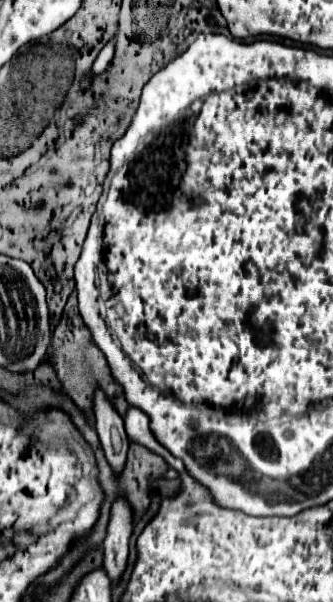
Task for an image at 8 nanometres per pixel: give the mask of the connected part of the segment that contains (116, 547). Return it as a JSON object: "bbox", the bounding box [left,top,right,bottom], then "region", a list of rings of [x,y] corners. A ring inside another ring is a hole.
{"bbox":[103,500,133,584],"region":[[[125,500],[113,502],[111,508],[111,520],[107,528],[107,538],[103,542],[103,570],[111,578],[113,584],[117,584],[127,568],[129,558],[129,536],[133,532],[131,522],[131,508]]]}

